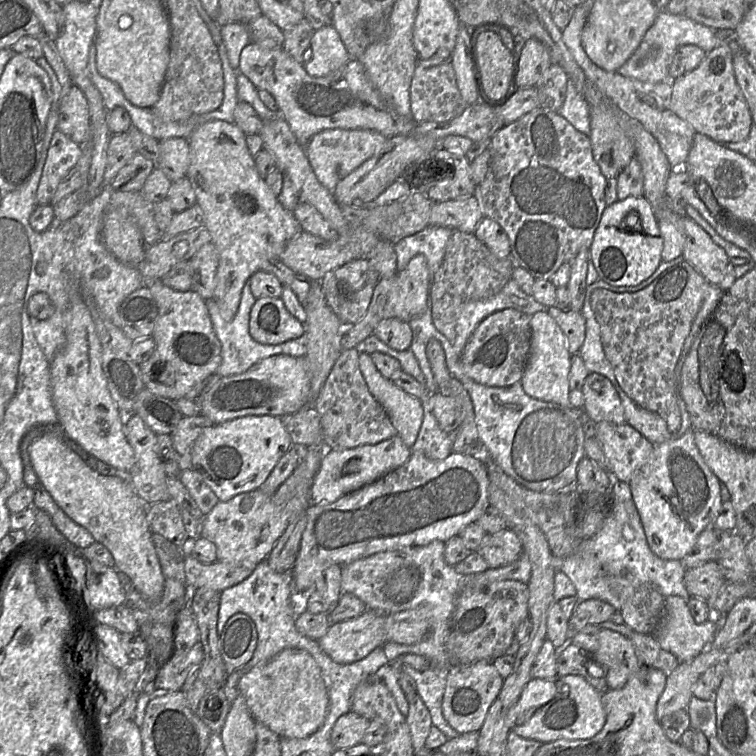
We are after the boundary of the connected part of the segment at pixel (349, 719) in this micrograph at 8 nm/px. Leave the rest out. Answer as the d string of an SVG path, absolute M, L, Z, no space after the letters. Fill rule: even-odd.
M349 711L341 715L331 731L331 743L336 750L352 747L362 743L362 738L370 720Z

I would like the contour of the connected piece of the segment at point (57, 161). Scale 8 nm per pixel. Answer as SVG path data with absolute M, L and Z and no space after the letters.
M61 131L52 136L36 191L38 205L49 205L60 182L75 167L82 153L79 144Z

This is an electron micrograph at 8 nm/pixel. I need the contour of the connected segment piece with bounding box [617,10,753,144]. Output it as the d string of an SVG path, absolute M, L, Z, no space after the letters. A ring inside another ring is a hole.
M660 10L655 22L646 32L633 55L618 69L618 73L647 83L661 83L669 79L669 67L677 50L684 45L696 45L707 52L704 60L693 71L673 81L670 108L683 120L720 144L740 142L749 136L753 125L746 99L737 84L733 56L737 41L719 39L708 26L683 15Z

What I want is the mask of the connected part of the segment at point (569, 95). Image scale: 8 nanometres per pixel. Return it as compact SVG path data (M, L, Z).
M569 77L564 103L556 113L565 118L579 132L590 135L590 105L575 89L574 83Z

